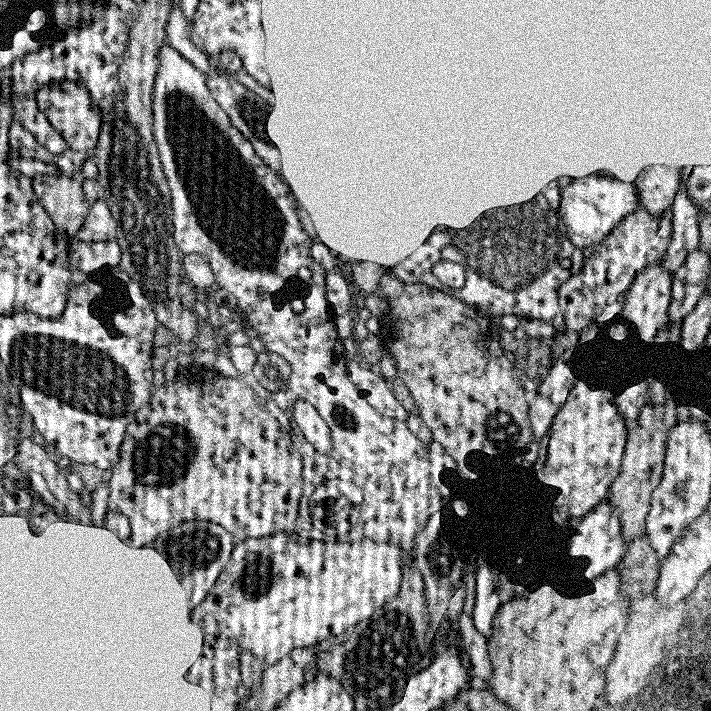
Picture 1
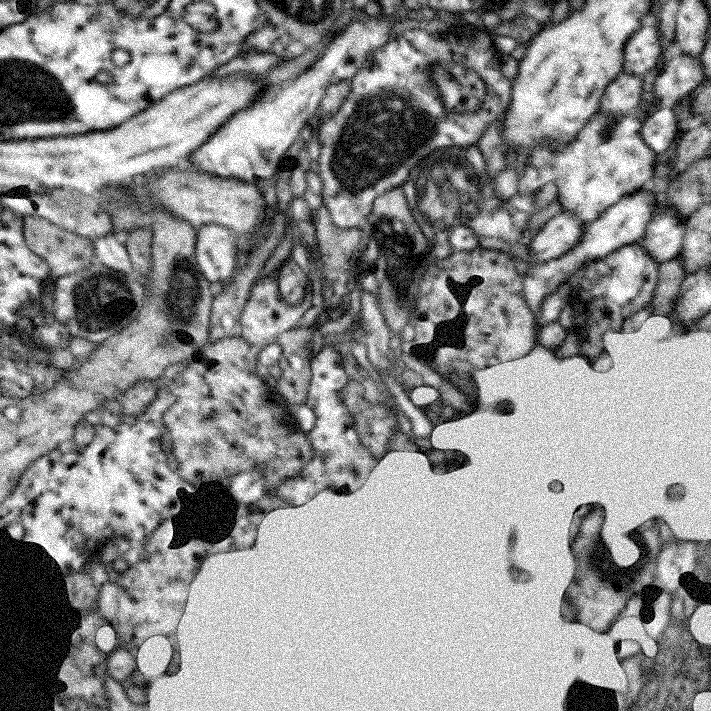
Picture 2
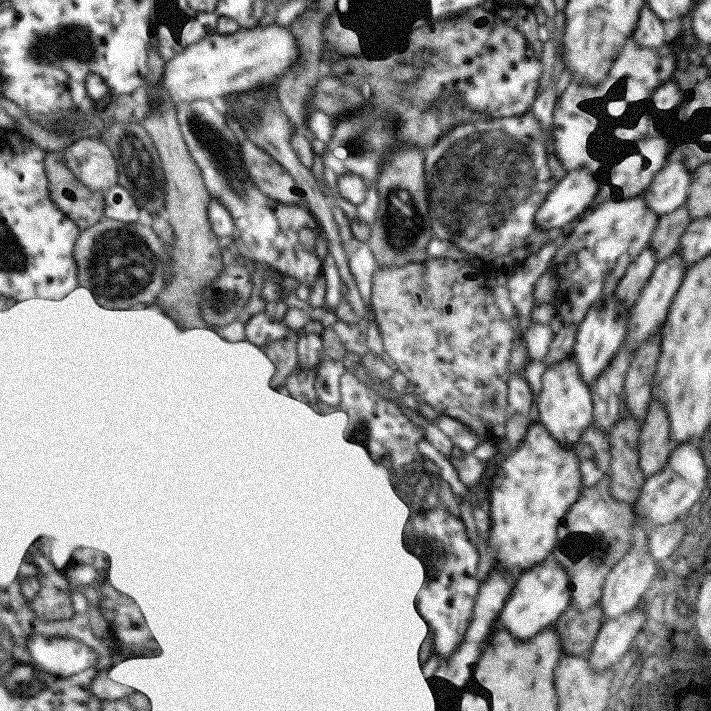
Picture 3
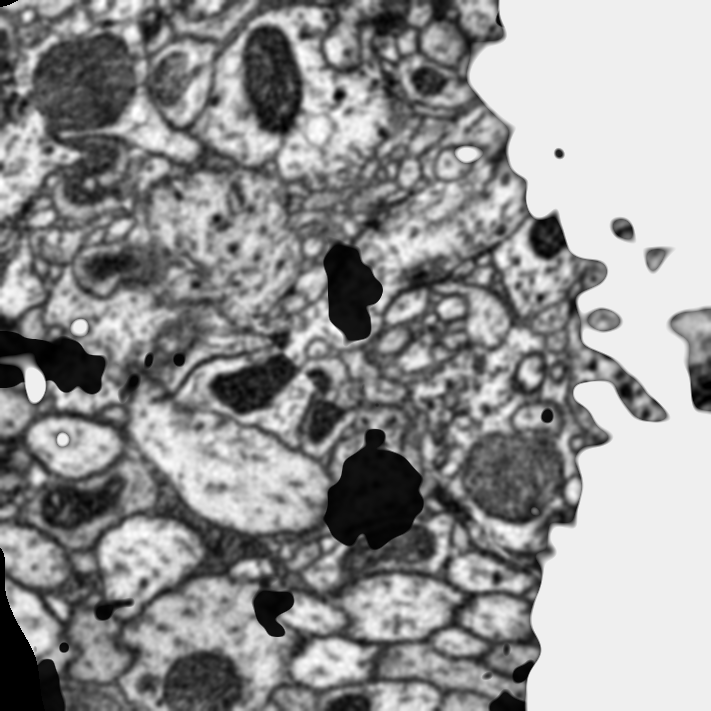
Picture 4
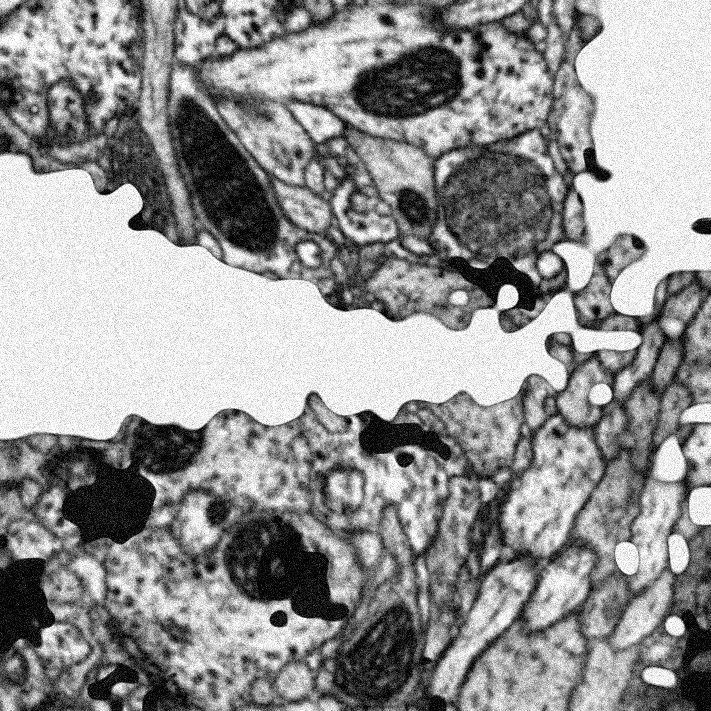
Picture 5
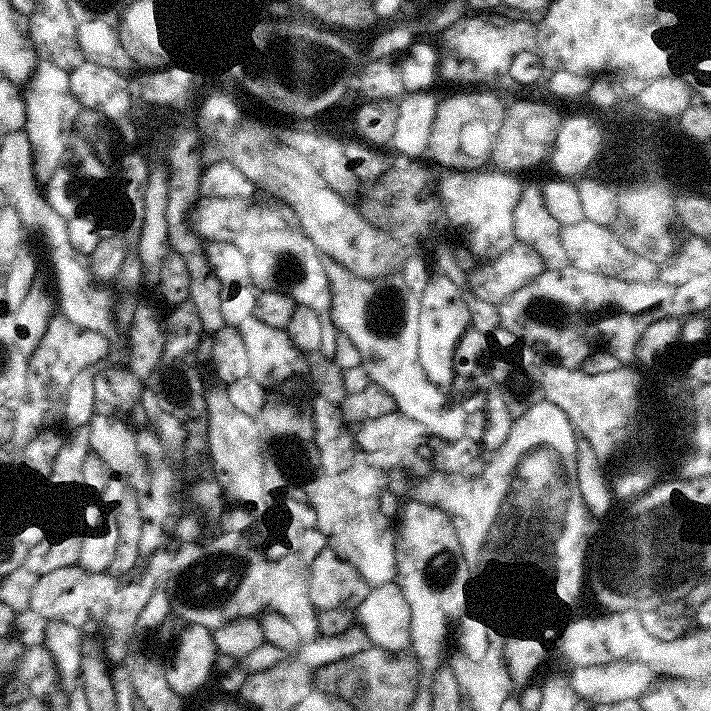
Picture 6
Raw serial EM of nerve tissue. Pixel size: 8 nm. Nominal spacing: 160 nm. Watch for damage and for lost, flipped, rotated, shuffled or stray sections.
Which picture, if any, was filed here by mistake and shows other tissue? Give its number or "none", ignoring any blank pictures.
6

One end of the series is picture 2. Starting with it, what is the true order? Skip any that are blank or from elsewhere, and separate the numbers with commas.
2, 3, 5, 1, 4

